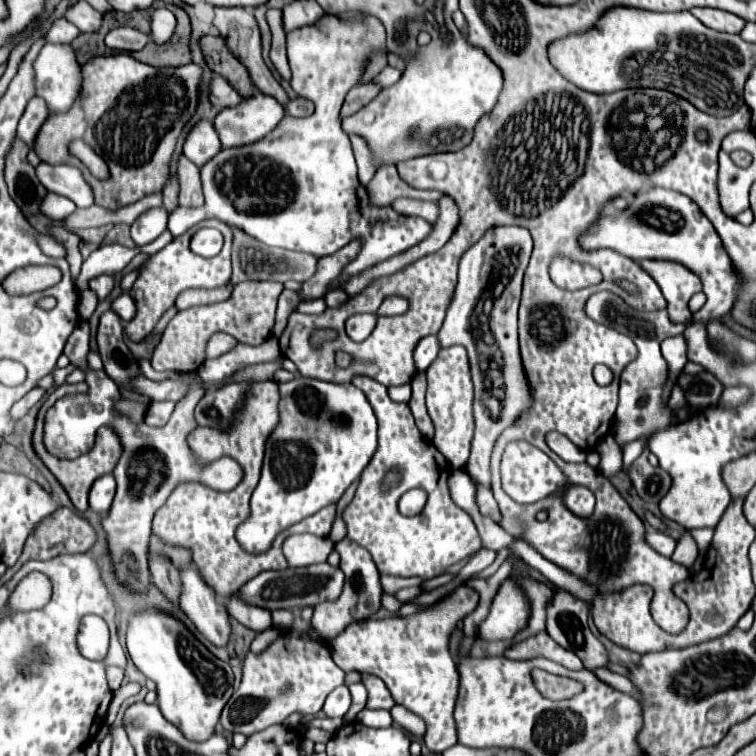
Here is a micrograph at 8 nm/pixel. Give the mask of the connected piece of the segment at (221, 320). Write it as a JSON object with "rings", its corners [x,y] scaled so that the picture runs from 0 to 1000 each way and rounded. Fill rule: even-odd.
{"rings":[[[323,373],[307,384],[307,394],[280,402],[280,405],[257,405],[251,410],[235,413],[230,418],[209,455],[201,484],[206,489],[233,489],[233,492],[259,492],[272,474],[272,458],[278,444],[286,439],[302,439],[315,452],[332,458],[341,458],[357,444],[364,429],[368,393],[376,382],[370,373]],[[323,376],[325,376],[325,399],[323,399]],[[345,397],[345,415],[339,415],[339,403]]]}

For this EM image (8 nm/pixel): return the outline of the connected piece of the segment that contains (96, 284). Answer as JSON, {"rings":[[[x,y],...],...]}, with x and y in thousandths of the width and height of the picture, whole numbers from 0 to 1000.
{"rings":[[[127,365],[127,368],[122,368],[122,373],[116,376],[127,389],[130,389],[130,394],[135,397],[135,394],[140,394],[143,389],[146,389],[146,384],[148,384],[148,378],[151,378],[151,370],[148,370],[148,365]]]}

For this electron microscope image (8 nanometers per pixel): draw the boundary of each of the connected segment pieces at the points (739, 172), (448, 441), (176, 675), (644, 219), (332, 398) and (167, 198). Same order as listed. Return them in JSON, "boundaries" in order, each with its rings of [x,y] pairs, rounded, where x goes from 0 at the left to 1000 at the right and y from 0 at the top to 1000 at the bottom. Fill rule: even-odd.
{"boundaries":[[[[952,201],[952,228],[950,228],[950,262],[960,286],[974,286],[991,275],[989,225],[974,221],[971,214]],[[958,209],[958,212],[955,212]]],[[[611,458],[583,462],[582,470],[563,489],[563,500],[563,538],[575,566],[571,586],[581,598],[587,601],[587,606],[593,606],[601,622],[614,619],[622,603],[622,585],[624,585],[624,571],[627,571],[627,553],[624,553],[627,516],[624,516],[616,463]],[[577,484],[598,484],[598,487],[585,487],[582,492],[582,519],[585,521],[577,519]]],[[[209,807],[185,810],[177,817],[172,817],[167,852],[169,852],[169,862],[172,862],[172,870],[180,878],[180,884],[193,897],[206,902],[206,907],[209,907],[206,931],[209,931],[212,942],[217,944],[217,950],[222,950],[222,955],[228,955],[235,966],[241,966],[241,971],[249,979],[254,979],[254,981],[275,979],[286,968],[291,942],[294,942],[296,931],[302,929],[302,923],[307,921],[307,905],[310,905],[307,884],[299,876],[291,876],[283,865],[278,865],[272,860],[272,854],[267,854],[241,823],[235,823],[233,817],[220,815],[217,810],[209,810]]],[[[860,249],[844,254],[839,265],[831,270],[831,275],[820,280],[820,286],[812,288],[796,283],[788,291],[788,296],[783,296],[772,310],[767,310],[765,323],[770,331],[807,328],[841,347],[852,341],[860,344],[868,341],[868,344],[894,344],[910,352],[918,362],[929,368],[931,389],[937,394],[931,407],[915,418],[915,426],[937,429],[942,423],[960,418],[971,402],[974,384],[979,378],[979,368],[971,360],[971,352],[939,291],[926,280],[921,267],[892,251]]],[[[392,497],[389,503],[370,508],[368,542],[370,558],[352,582],[347,630],[333,653],[331,685],[312,701],[315,717],[328,730],[354,728],[370,701],[378,701],[386,693],[418,680],[429,669],[444,667],[460,643],[487,616],[497,595],[497,550],[481,519],[476,519],[468,508],[450,511],[444,505],[423,505],[415,500]]],[[[228,233],[228,235],[220,241],[217,251],[214,251],[214,257],[217,257],[217,275],[220,275],[222,280],[228,280],[228,278],[233,275],[233,254],[235,254],[235,243],[233,243],[233,235]]]]}

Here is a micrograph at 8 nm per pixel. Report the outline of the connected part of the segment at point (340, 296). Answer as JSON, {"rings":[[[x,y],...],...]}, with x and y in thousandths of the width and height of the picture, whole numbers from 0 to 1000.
{"rings":[[[442,381],[442,384],[434,384],[434,389],[429,394],[431,394],[434,405],[450,405],[460,394],[460,389],[455,384],[450,384],[450,381]]]}

